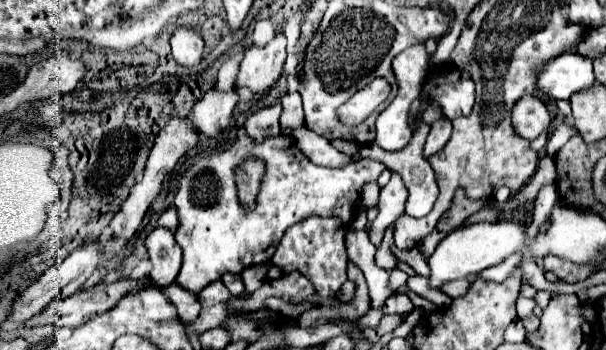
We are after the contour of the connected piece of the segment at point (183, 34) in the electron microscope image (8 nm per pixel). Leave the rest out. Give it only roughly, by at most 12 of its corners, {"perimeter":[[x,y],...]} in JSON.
{"perimeter":[[175,28],[173,58],[181,66],[201,62],[203,38],[193,28]]}

